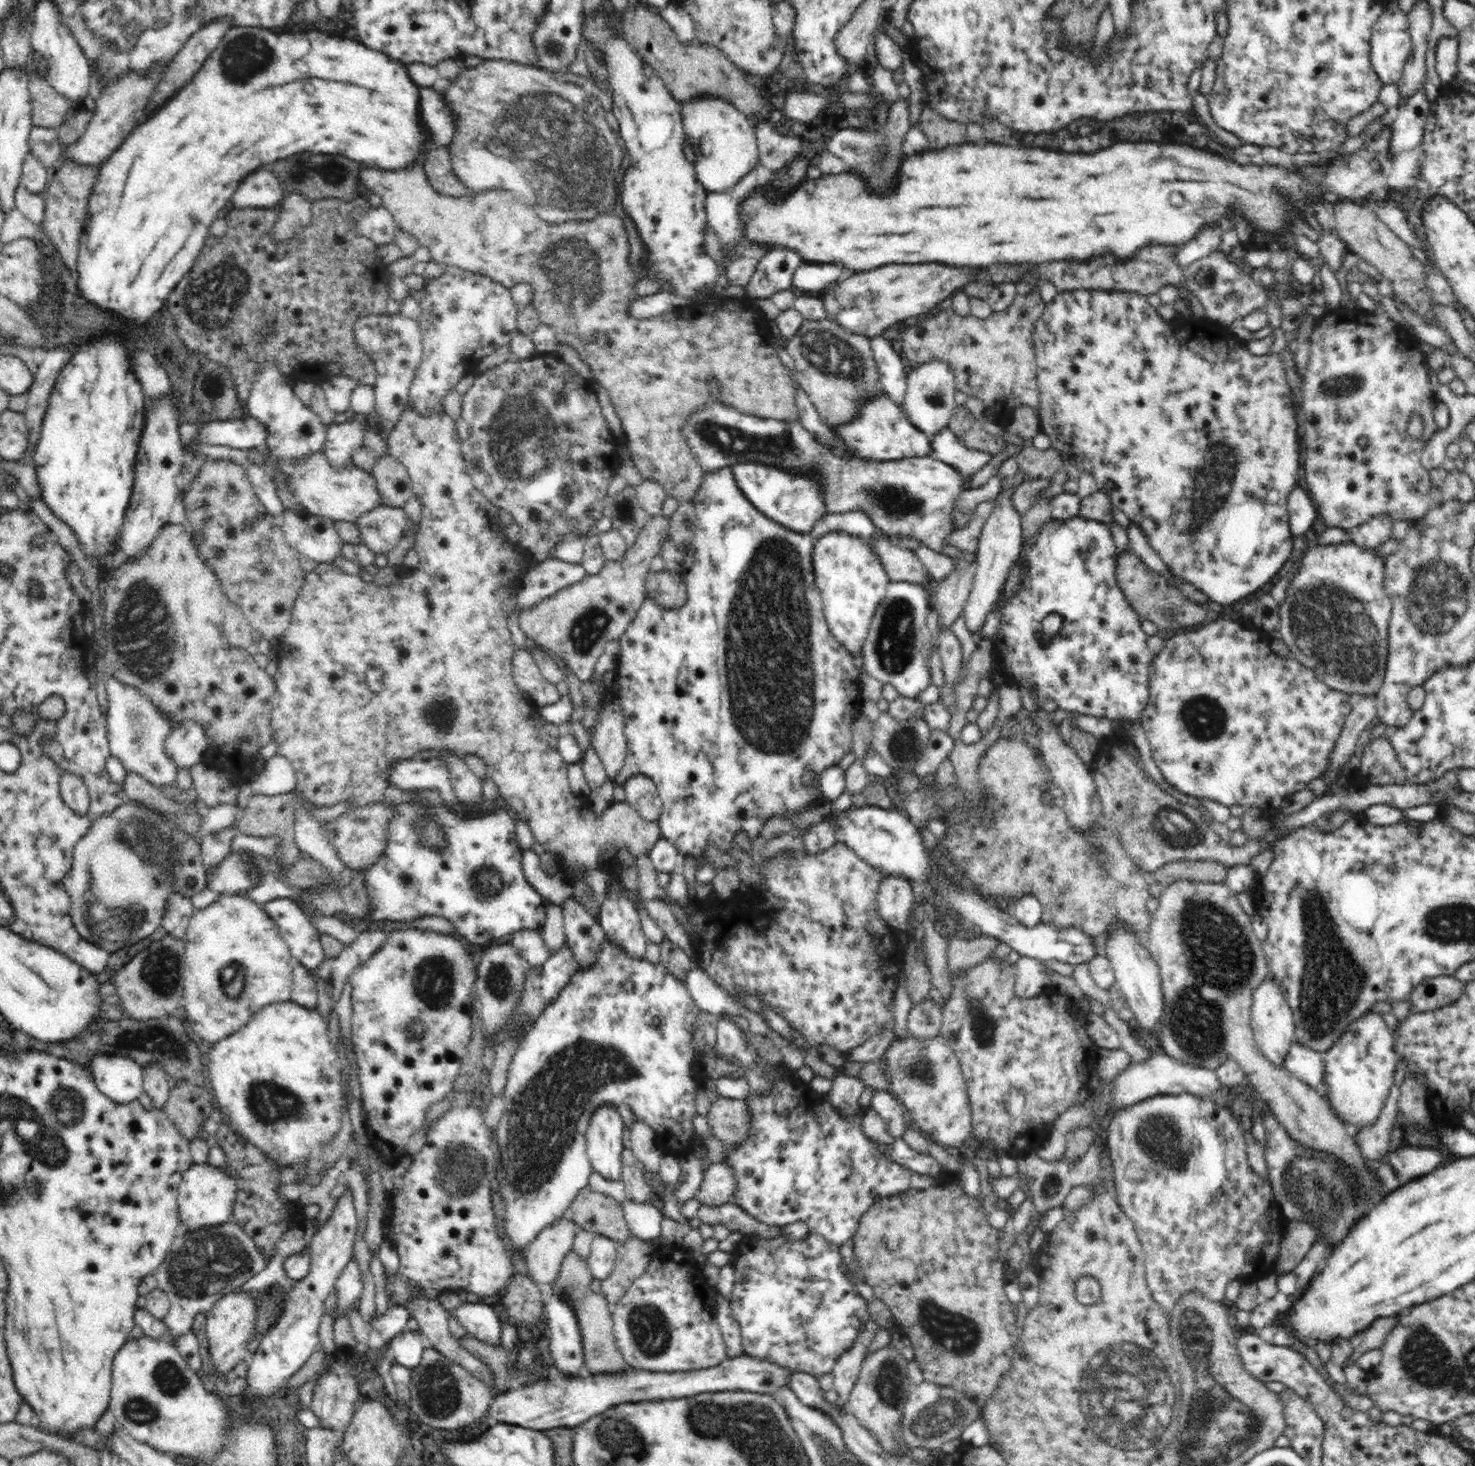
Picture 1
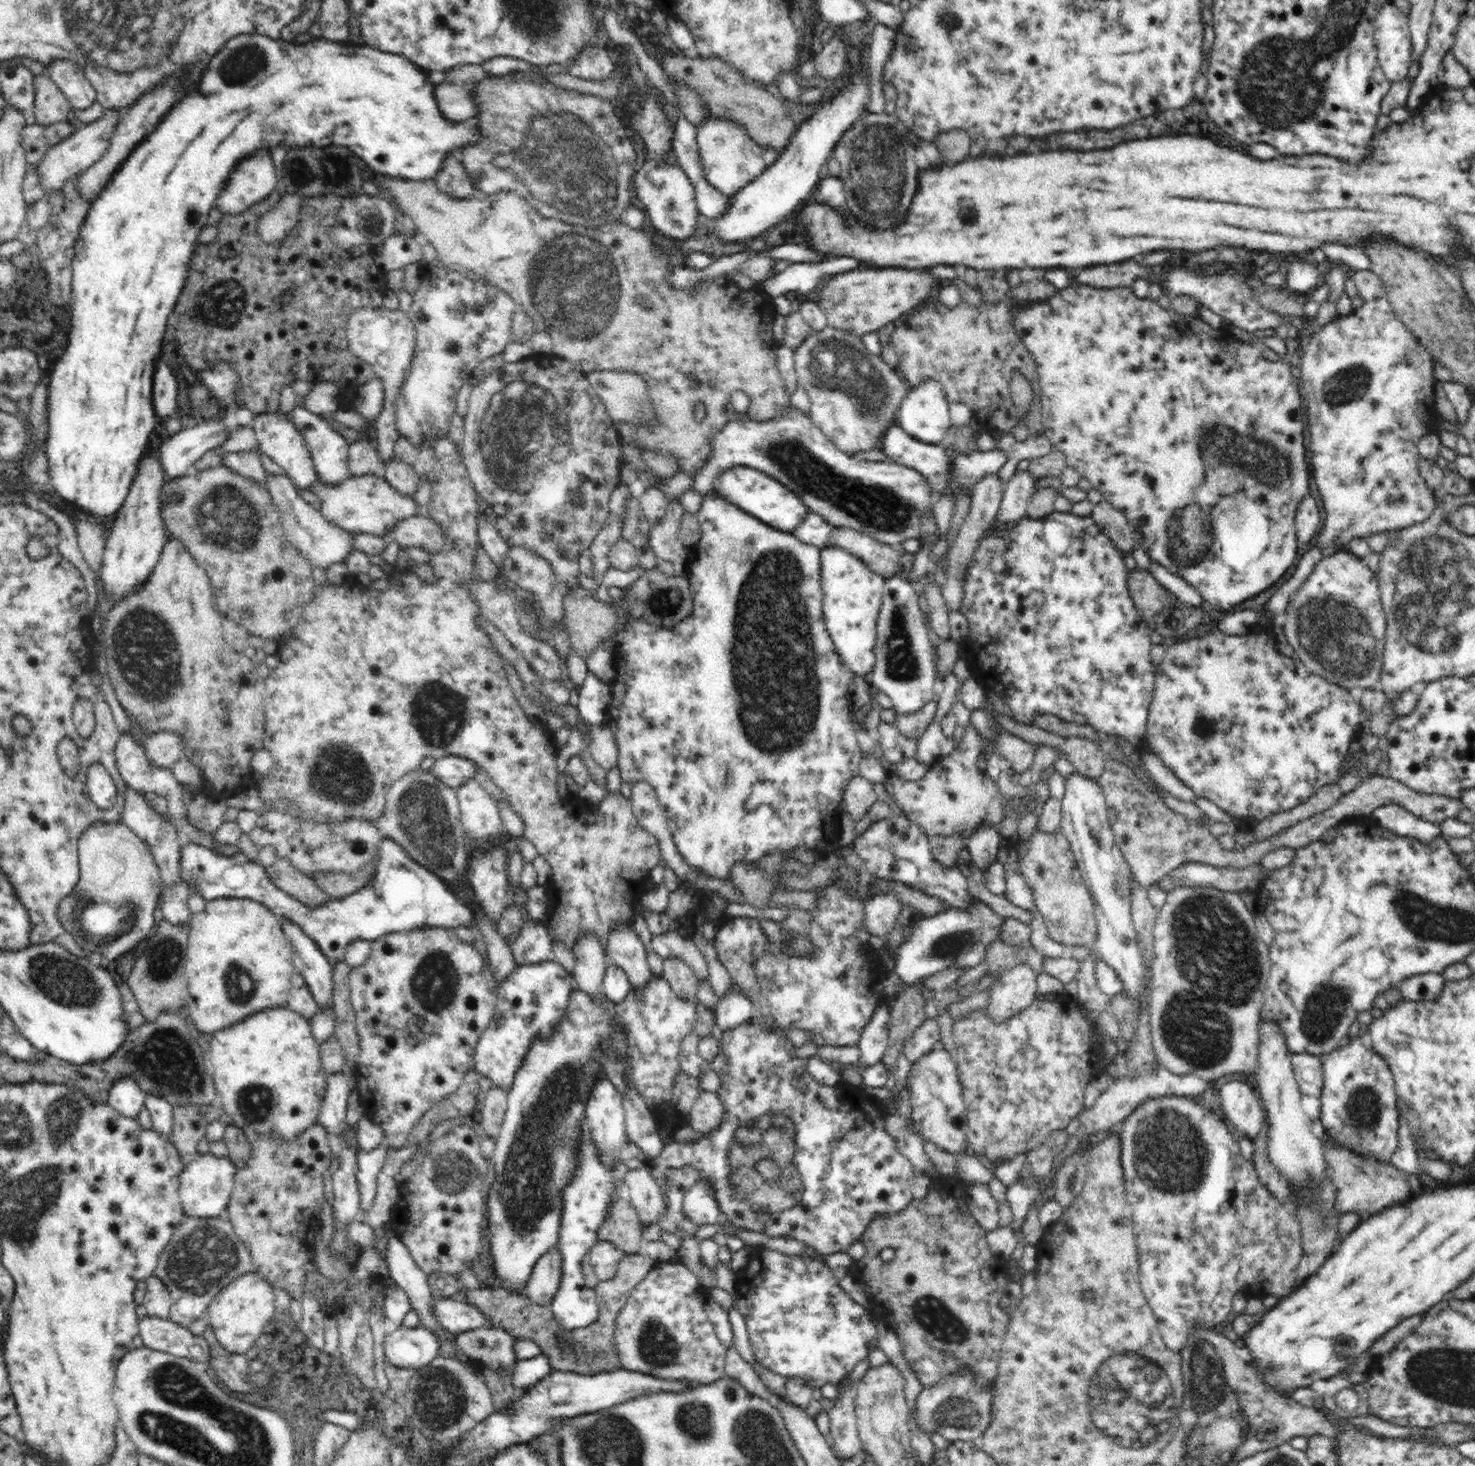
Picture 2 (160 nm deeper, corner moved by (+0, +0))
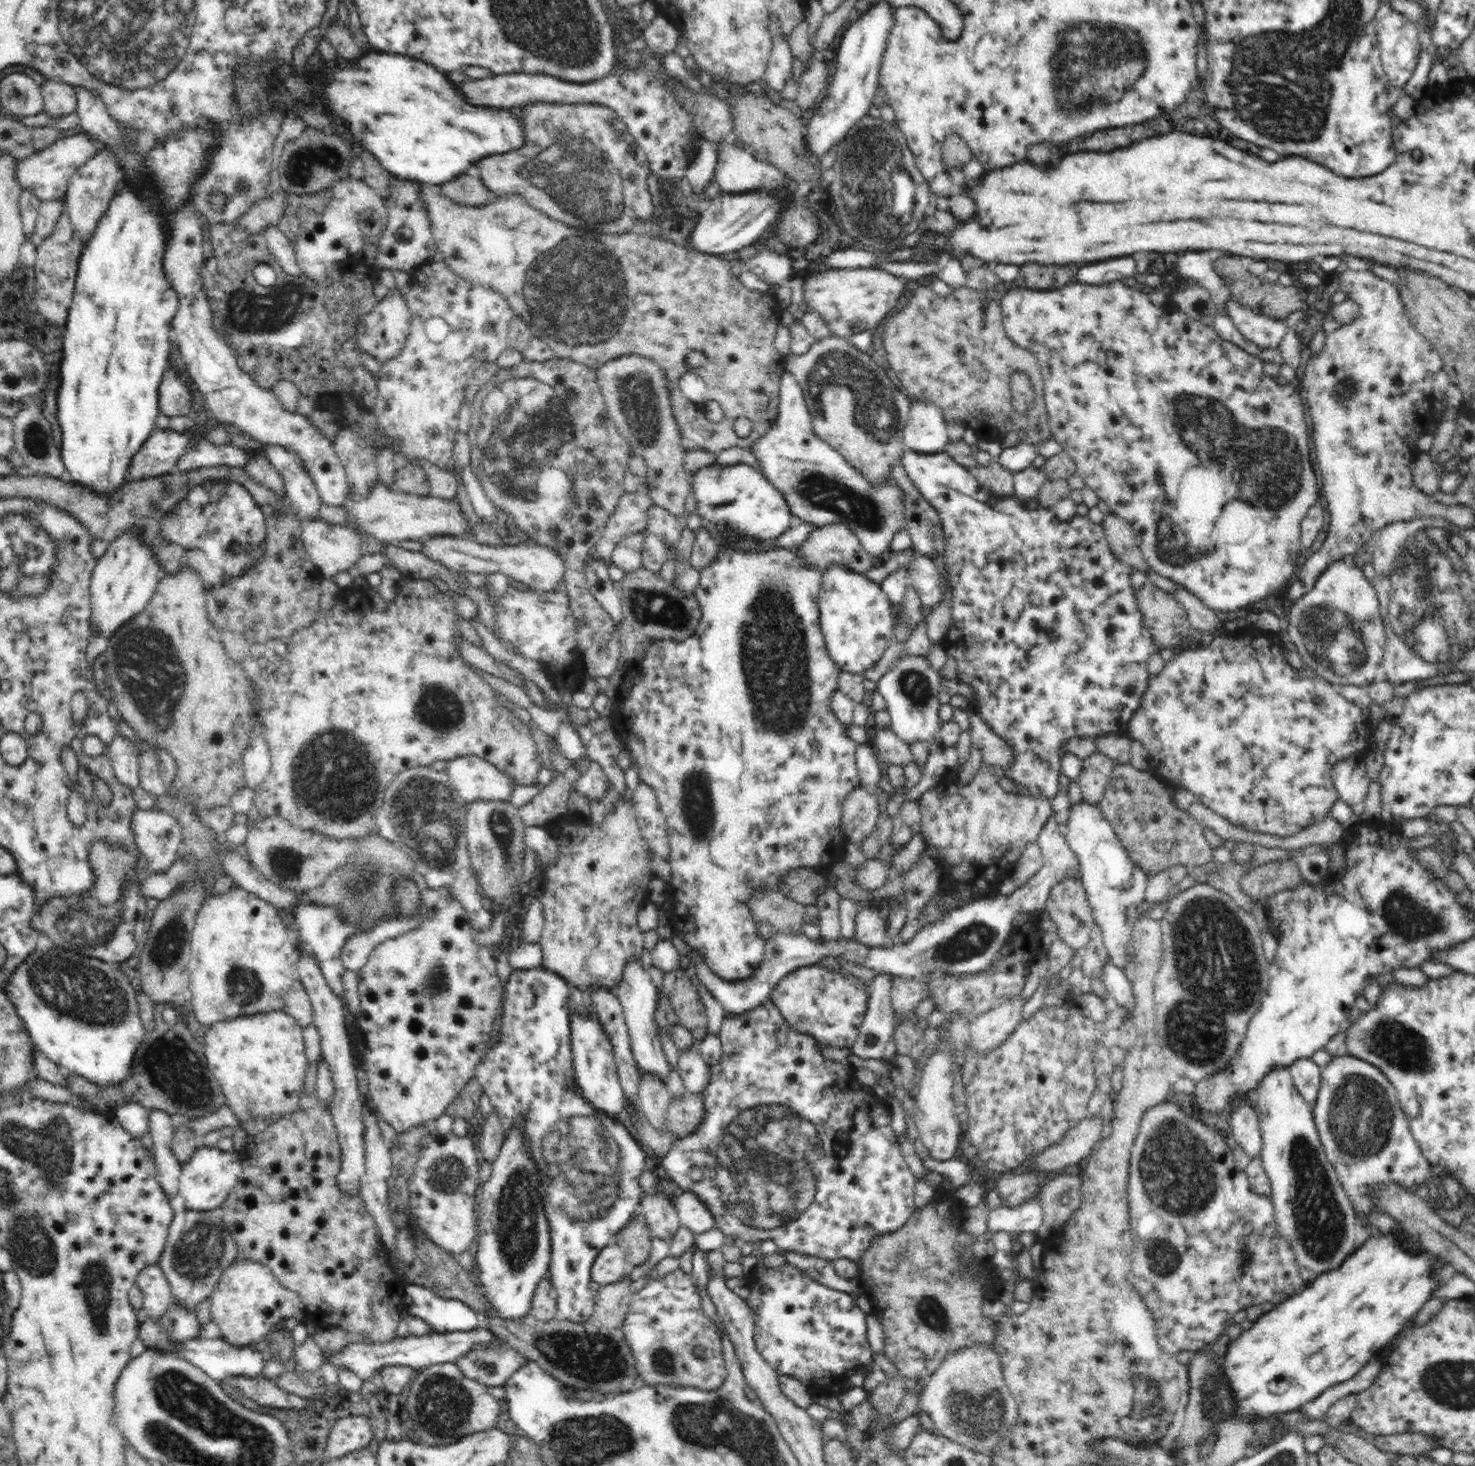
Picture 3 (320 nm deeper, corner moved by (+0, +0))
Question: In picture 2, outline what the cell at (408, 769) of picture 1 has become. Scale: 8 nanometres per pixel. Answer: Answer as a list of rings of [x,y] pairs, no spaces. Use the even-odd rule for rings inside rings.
[[[446,755],[434,759],[429,772],[434,773],[446,786],[456,789],[462,782],[468,782],[474,778],[477,767],[473,760],[458,755]]]

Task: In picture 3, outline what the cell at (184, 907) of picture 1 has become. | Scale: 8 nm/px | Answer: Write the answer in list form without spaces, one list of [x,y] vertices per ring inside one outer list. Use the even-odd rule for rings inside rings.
[[[137,809],[132,816],[132,833],[140,852],[148,859],[149,871],[162,873],[178,859],[181,825],[166,810]]]

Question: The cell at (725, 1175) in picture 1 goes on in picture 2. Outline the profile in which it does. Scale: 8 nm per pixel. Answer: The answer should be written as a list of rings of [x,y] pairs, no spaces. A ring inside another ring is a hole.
[[[701,1178],[686,1192],[683,1198],[683,1214],[697,1226],[718,1222],[722,1213],[709,1180]]]

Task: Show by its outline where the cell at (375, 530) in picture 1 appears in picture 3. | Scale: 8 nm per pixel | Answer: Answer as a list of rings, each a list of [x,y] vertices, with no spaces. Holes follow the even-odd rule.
[[[440,536],[421,541],[426,556],[438,561],[444,566],[460,572],[476,572],[489,575],[501,572],[507,577],[537,591],[553,591],[557,584],[562,581],[566,560],[562,559],[558,552],[550,547],[539,546],[535,542],[524,543],[518,546],[485,546],[476,543],[470,536],[454,537]]]

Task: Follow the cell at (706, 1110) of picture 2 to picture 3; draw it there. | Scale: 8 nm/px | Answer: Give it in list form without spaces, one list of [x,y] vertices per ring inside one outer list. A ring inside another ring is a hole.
[[[687,1093],[670,1101],[665,1128],[674,1137],[680,1139],[692,1134],[702,1122],[704,1101],[701,1093]]]

